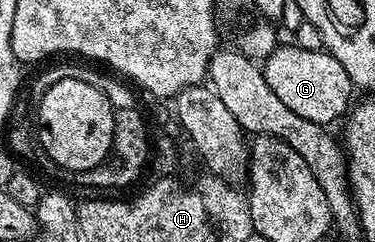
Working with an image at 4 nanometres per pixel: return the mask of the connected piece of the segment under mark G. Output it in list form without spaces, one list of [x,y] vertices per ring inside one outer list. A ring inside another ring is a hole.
[[[277,45],[276,50],[263,61],[262,69],[266,76],[266,82],[270,88],[277,93],[278,100],[286,105],[290,111],[297,113],[304,120],[310,120],[311,123],[318,123],[323,126],[330,126],[330,123],[340,119],[348,112],[352,99],[350,96],[354,93],[354,87],[350,80],[349,73],[342,64],[338,63],[337,58],[323,49],[310,50],[300,46]]]

